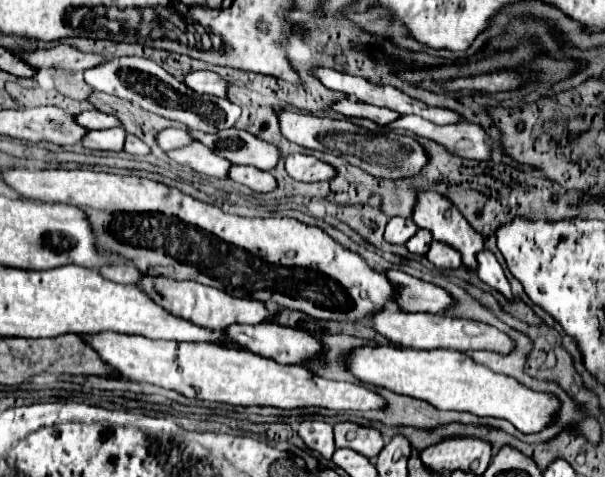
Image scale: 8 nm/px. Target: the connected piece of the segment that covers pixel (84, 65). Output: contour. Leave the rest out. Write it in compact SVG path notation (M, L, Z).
M58 44L50 50L30 52L24 56L24 60L36 68L56 66L56 68L64 68L64 70L88 70L90 66L98 66L98 62L102 62L104 58L98 54L80 52L80 50L66 46L66 44Z

